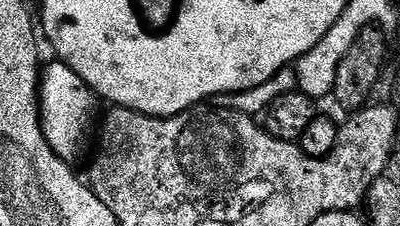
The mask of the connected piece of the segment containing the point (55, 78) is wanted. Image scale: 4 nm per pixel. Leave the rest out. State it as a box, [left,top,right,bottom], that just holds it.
[40,63,96,163]

